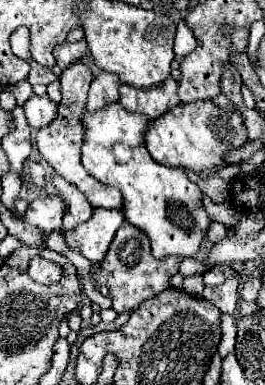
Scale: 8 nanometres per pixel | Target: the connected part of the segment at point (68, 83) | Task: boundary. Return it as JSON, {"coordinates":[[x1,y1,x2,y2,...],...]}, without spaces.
{"coordinates":[[74,62,72,66,68,66,62,74,60,74,60,90,62,90,62,102,58,104,58,116,54,118,54,122,50,126,44,126,42,130,38,130,36,142,38,142,38,150,44,156,44,160,56,170,56,174,60,174,62,178,66,178,68,182,76,184,80,192,84,192,86,200,94,206,94,208,114,208,120,210,122,206,122,198,120,192,116,188,104,186,100,182,96,182,82,166,80,162,80,146,82,146,82,138,84,138,84,126,80,124,80,114,84,110,86,104,86,94,92,82,92,72,86,64,82,62]]}

